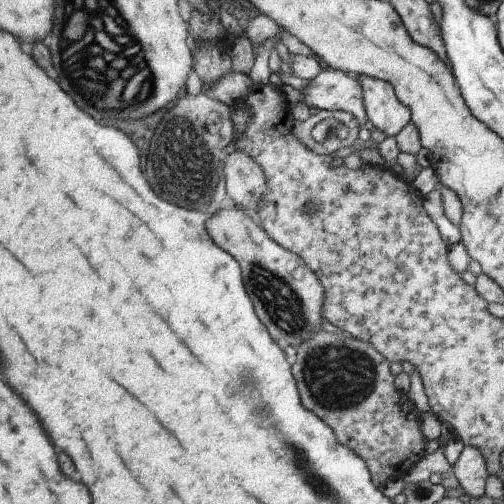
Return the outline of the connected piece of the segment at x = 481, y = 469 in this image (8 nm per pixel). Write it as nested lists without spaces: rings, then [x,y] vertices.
[[[464,447],[463,453],[453,466],[453,471],[464,492],[471,498],[484,496],[486,478],[489,476],[485,458],[479,449]]]

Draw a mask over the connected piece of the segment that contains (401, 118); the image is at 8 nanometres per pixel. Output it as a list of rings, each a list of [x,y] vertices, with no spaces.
[[[368,75],[358,78],[363,86],[363,105],[367,118],[378,130],[396,136],[411,121],[408,106],[398,100],[389,82]]]

